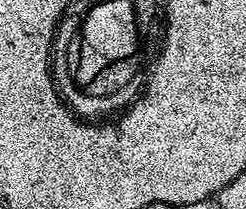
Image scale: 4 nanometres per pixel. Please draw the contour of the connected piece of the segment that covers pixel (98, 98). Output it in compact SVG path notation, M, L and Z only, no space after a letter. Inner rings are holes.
M59 22L59 26L49 32L47 80L51 80L51 92L55 92L59 104L63 109L69 110L70 116L79 116L79 120L83 120L83 128L115 128L115 124L123 124L123 120L127 120L127 116L131 116L135 108L147 108L147 92L151 92L151 86L135 86L137 82L121 82L119 88L111 92L93 92L97 88L97 78L103 70L107 70L107 64L103 64L99 72L87 72L87 77L81 78L83 40L87 40L87 22ZM77 82L87 84L87 90L75 90L73 86ZM131 98L135 98L135 106L131 106Z

